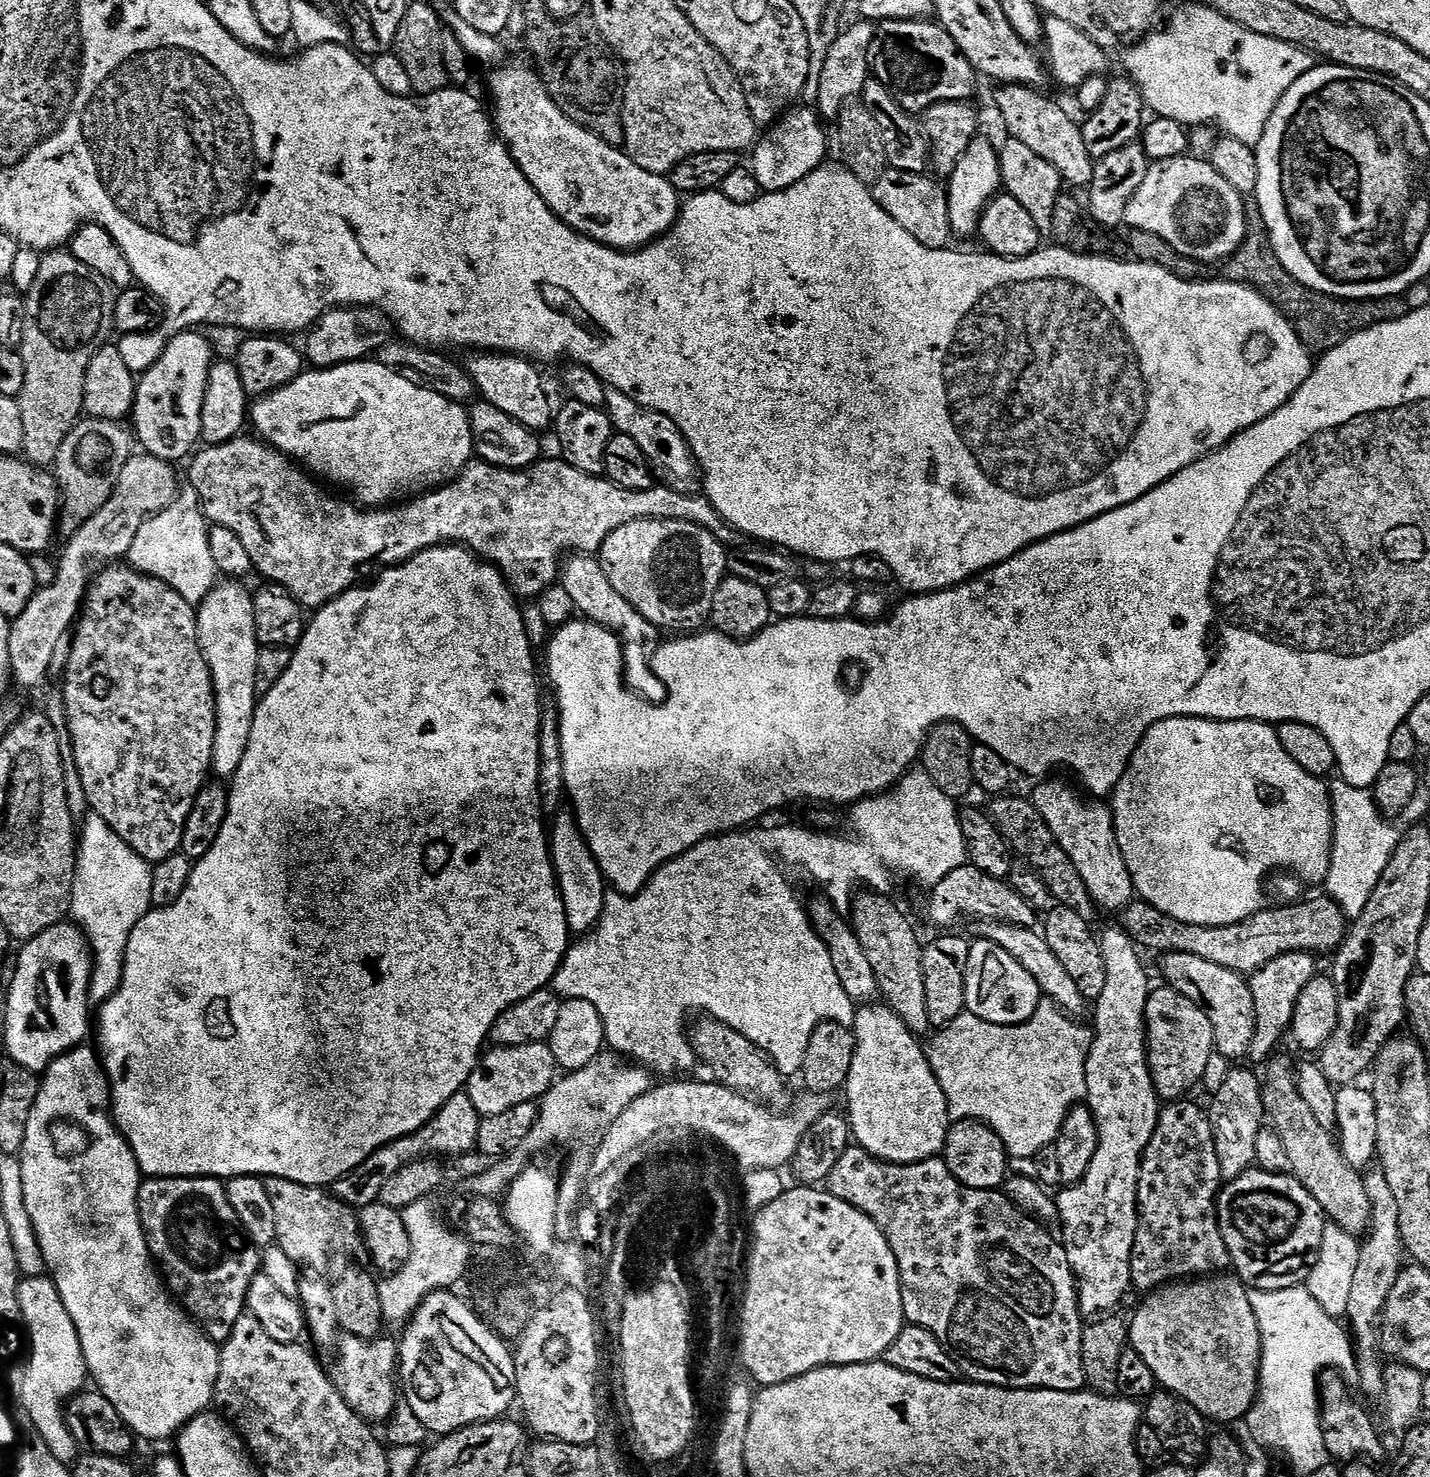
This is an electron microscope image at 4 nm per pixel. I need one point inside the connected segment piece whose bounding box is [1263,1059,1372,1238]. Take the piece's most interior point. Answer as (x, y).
(1315, 1159)

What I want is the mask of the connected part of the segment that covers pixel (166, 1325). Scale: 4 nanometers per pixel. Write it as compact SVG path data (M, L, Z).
M81 1046L71 1048L69 1052L63 1052L42 1073L42 1079L36 1089L36 1101L30 1110L30 1118L26 1122L26 1138L22 1142L22 1150L18 1153L22 1170L22 1194L26 1202L26 1214L30 1214L30 1222L36 1231L39 1255L43 1263L44 1260L48 1263L47 1271L50 1273L50 1278L56 1284L58 1294L78 1330L78 1338L82 1342L82 1354L86 1358L91 1383L111 1402L114 1410L118 1410L118 1414L137 1437L157 1442L157 1440L166 1439L167 1436L175 1437L188 1421L199 1416L201 1412L209 1411L216 1394L220 1348L217 1341L211 1340L204 1333L203 1328L177 1303L154 1263L152 1251L148 1249L148 1243L144 1237L144 1227L140 1221L140 1211L136 1201L142 1183L140 1166L132 1153L131 1146L120 1133L116 1121L112 1119L108 1074L104 1071L97 1049L88 1047Z

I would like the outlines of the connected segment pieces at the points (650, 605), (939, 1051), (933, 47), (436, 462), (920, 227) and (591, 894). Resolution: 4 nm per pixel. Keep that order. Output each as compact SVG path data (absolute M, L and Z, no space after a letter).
M635 520L626 522L626 526L618 526L610 538L600 547L598 559L602 570L606 570L606 578L610 578L610 586L626 598L642 614L642 618L650 621L659 630L673 628L676 634L692 634L703 629L712 615L712 599L714 590L729 575L728 552L710 530L702 526L694 526L694 522L681 520Z
M1041 1002L1036 1007L1036 1013L1024 1024L991 1024L982 1018L978 1018L973 1012L965 1010L954 1022L950 1022L944 1028L935 1033L932 1045L927 1045L926 1055L928 1065L932 1067L933 1074L938 1078L942 1090L948 1099L948 1114L953 1121L959 1120L980 1120L988 1124L997 1132L999 1138L1005 1144L1005 1150L1013 1161L1028 1160L1031 1156L1036 1156L1044 1147L1055 1145L1058 1134L1062 1130L1062 1122L1070 1108L1077 1107L1085 1099L1084 1091L1084 1063L1088 1057L1088 1045L1090 1043L1090 1032L1084 1028L1079 1028L1077 1021L1069 1016L1067 1012L1061 1010L1051 1002Z
M885 20L875 29L873 41L869 48L869 66L871 75L882 86L886 86L894 99L905 108L907 112L922 114L935 104L947 104L949 100L961 102L971 101L976 92L978 73L970 66L954 38L940 23L926 20Z
M369 358L366 360L355 360L349 364L339 364L333 368L318 368L315 370L305 370L301 372L294 382L282 386L278 390L271 392L269 396L259 397L250 408L250 424L256 427L255 435L266 444L271 444L279 452L296 461L309 473L315 474L321 481L329 485L341 484L344 488L349 488L361 505L369 509L391 505L393 502L403 501L417 494L431 492L433 488L440 487L453 480L462 469L473 459L474 449L472 447L472 427L468 421L469 409L462 404L456 404L452 400L442 398L434 390L425 388L423 384L410 382L402 378L394 370L382 366L379 359Z
M889 167L887 172L871 185L872 197L882 206L906 234L910 234L922 246L927 248L947 248L953 239L954 233L950 226L950 206L945 185L939 179L933 178L924 172L903 172L897 168Z
M561 810L555 814L548 832L548 855L552 857L552 869L556 875L556 885L566 910L568 931L572 934L587 934L596 927L604 909L606 881L604 872L598 866L586 838L576 824L571 811Z

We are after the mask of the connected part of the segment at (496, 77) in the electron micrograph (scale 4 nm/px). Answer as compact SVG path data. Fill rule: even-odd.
M508 64L497 67L488 80L488 92L492 95L494 127L499 139L504 141L514 162L526 174L530 186L550 206L550 210L564 224L588 236L607 248L635 250L663 236L672 229L682 207L681 197L667 175L642 170L620 148L612 148L593 132L578 126L556 105L554 98L544 88L544 81L535 67L524 64Z

